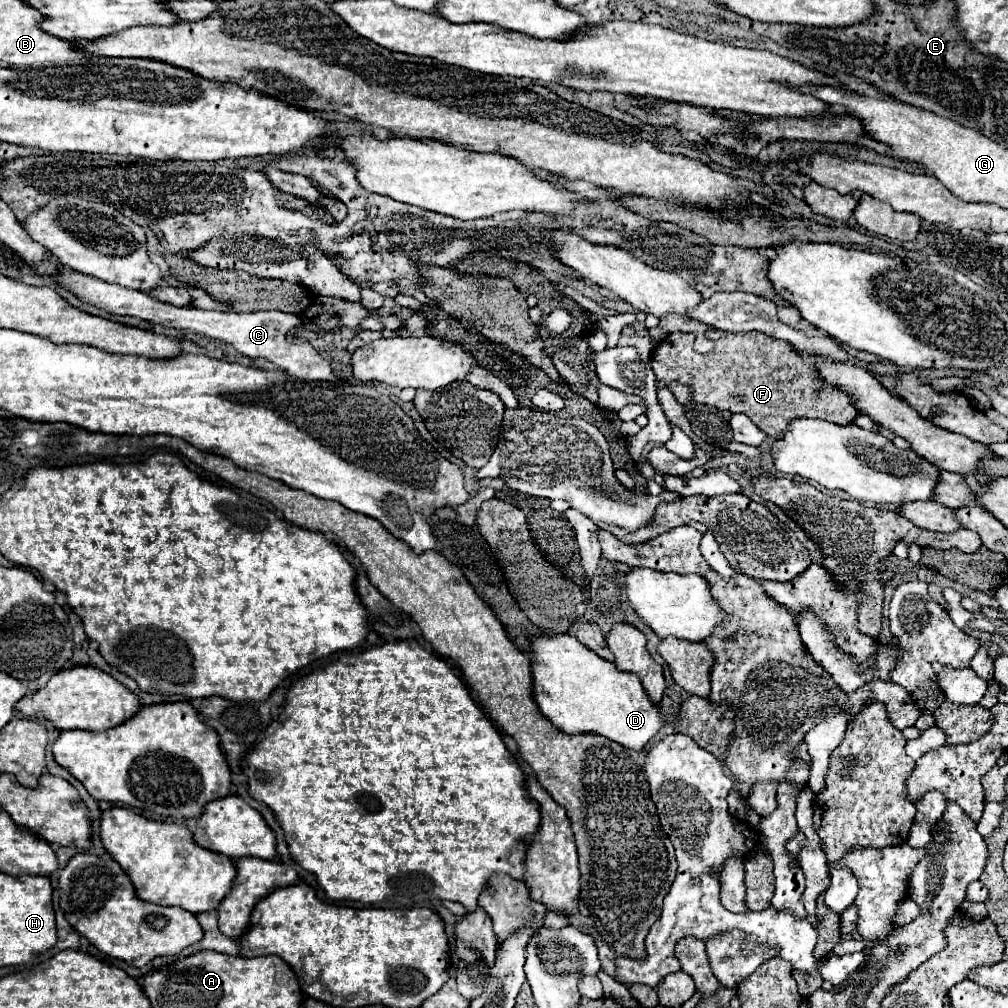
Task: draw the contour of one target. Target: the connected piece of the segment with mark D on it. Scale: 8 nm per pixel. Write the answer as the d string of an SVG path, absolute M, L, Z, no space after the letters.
M569 634L535 636L531 640L531 664L535 702L539 710L563 732L597 732L629 750L643 750L645 744L669 724L661 704L651 702L641 680L633 672L621 672L613 662L599 658Z

